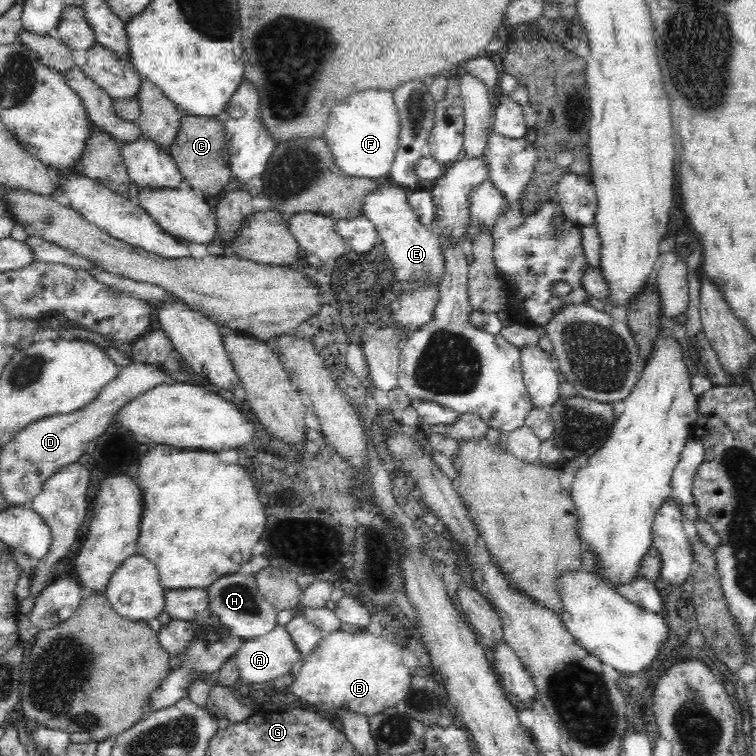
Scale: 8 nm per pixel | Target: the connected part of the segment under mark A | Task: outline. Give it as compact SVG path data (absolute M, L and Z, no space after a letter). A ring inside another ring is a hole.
M277 624L272 632L243 641L233 657L236 659L241 682L248 685L260 684L260 682L271 684L274 678L280 678L280 676L290 673L290 668L299 659L299 652L285 626Z

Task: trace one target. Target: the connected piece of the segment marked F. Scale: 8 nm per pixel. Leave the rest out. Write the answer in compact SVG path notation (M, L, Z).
M390 89L356 92L338 104L324 132L324 140L340 171L356 178L377 179L386 176L399 147L400 121L394 94Z

